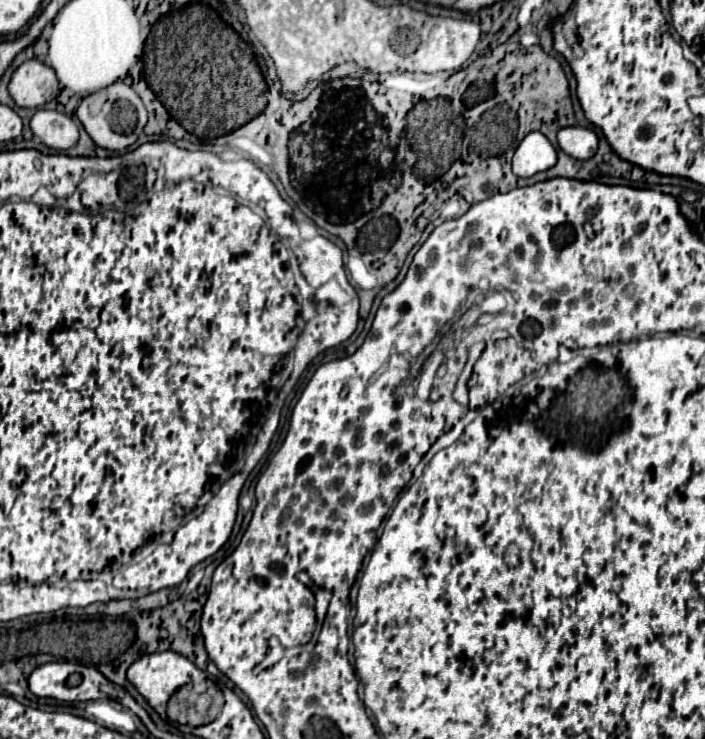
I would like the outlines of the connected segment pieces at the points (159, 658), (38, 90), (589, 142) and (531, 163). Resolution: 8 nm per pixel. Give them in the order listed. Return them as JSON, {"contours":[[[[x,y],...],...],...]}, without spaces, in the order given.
{"contours":[[[[164,651],[164,653],[152,653],[152,655],[142,655],[140,659],[136,659],[130,669],[128,669],[128,681],[138,689],[138,693],[150,703],[150,707],[166,721],[166,705],[168,699],[184,685],[188,683],[198,683],[202,681],[202,677],[206,677],[204,671],[200,671],[194,663],[190,663],[186,657],[174,653],[174,651]]],[[[30,59],[14,71],[8,91],[18,107],[40,109],[46,105],[46,101],[52,101],[56,97],[58,79],[52,67]]],[[[564,127],[558,133],[558,145],[566,155],[586,161],[598,151],[598,137],[586,127]]],[[[538,131],[526,135],[526,139],[518,145],[514,159],[512,159],[512,171],[516,177],[532,177],[540,171],[548,171],[558,161],[556,149],[552,143]]]]}

